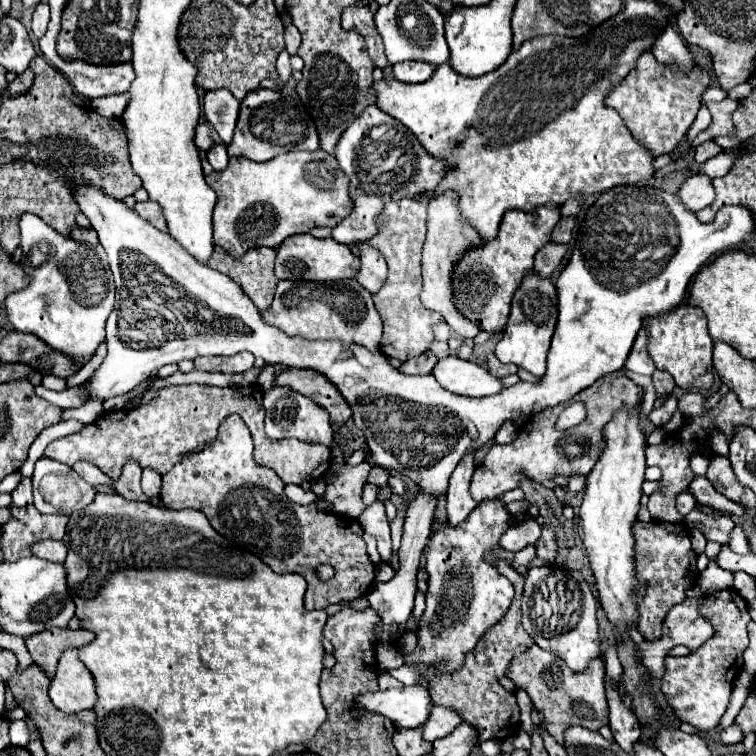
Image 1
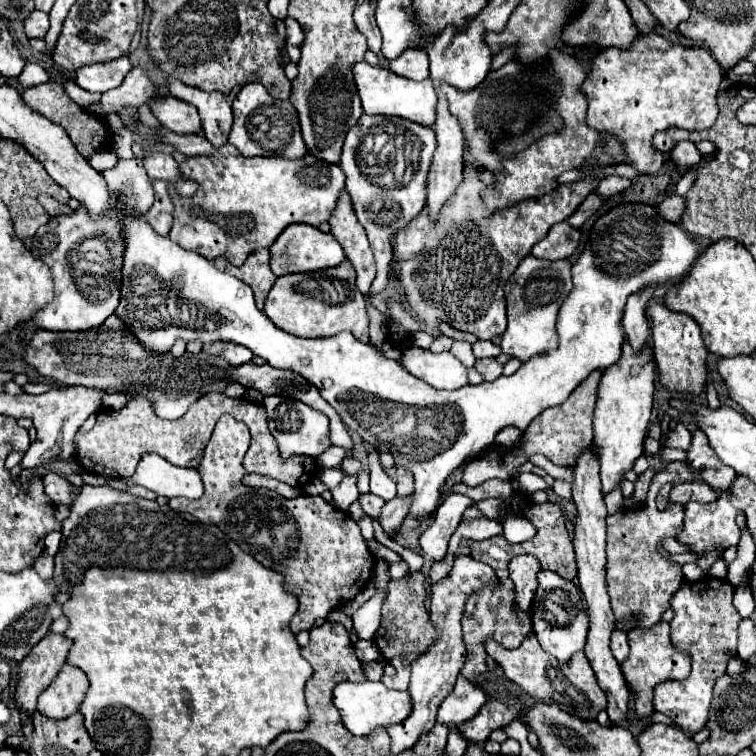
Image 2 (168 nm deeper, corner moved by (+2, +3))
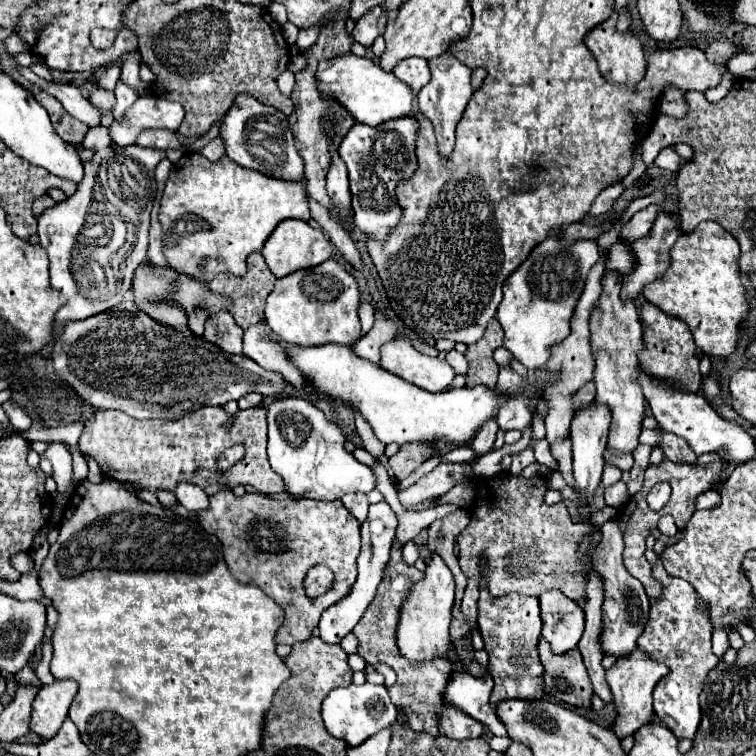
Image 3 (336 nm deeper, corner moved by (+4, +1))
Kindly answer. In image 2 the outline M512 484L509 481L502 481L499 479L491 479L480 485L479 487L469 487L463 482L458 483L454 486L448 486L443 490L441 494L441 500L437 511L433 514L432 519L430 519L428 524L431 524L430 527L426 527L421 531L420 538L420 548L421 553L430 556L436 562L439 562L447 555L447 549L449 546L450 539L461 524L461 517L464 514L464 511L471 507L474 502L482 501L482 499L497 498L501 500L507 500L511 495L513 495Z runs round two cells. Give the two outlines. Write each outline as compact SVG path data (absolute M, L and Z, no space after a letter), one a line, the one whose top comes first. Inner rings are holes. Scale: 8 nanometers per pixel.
M491 479L480 485L479 487L469 487L463 482L454 486L448 486L443 490L441 498L445 498L446 494L453 491L458 494L470 496L474 502L482 501L482 499L497 498L507 500L513 495L512 484L509 481L502 481L499 479Z
M453 491L445 495L445 498L440 500L437 511L433 514L426 527L421 531L420 548L421 553L430 556L436 562L439 562L447 555L447 549L450 539L461 524L461 517L464 511L471 507L474 501L470 496L455 493Z

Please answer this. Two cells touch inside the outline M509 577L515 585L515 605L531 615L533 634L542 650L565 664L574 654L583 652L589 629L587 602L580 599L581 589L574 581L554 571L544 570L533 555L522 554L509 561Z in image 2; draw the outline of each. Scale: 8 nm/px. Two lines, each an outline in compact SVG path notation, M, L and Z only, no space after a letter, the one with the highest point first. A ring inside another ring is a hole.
M522 554L509 561L509 577L515 585L515 605L519 610L531 612L531 603L538 586L537 574L541 571L538 558Z
M544 570L537 574L538 586L531 603L531 620L533 634L538 639L542 650L556 657L558 662L565 664L574 654L583 652L589 629L587 602L580 599L581 589L574 581L564 579L554 571Z

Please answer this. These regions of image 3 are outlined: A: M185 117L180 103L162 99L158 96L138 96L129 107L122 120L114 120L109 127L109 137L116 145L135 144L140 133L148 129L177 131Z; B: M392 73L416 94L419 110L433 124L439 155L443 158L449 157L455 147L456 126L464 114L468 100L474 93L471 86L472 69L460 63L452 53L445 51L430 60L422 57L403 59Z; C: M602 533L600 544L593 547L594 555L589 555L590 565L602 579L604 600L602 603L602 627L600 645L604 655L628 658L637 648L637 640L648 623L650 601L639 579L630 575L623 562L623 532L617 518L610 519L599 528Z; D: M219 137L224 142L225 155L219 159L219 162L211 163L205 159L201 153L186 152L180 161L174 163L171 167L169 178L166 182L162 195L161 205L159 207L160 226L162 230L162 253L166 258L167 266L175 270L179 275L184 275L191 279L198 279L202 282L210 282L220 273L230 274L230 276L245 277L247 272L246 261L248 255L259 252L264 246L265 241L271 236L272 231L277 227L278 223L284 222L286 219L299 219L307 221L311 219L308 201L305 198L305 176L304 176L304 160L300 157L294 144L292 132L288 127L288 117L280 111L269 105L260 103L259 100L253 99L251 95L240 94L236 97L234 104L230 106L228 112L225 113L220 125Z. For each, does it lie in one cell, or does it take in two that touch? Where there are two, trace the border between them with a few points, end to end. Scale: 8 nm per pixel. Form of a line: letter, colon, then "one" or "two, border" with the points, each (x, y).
A: one
B: two, border (428, 60), (430, 77), (417, 94)
C: one
D: two, border (225, 155), (233, 162), (245, 168), (257, 170), (282, 181), (298, 182), (303, 185)

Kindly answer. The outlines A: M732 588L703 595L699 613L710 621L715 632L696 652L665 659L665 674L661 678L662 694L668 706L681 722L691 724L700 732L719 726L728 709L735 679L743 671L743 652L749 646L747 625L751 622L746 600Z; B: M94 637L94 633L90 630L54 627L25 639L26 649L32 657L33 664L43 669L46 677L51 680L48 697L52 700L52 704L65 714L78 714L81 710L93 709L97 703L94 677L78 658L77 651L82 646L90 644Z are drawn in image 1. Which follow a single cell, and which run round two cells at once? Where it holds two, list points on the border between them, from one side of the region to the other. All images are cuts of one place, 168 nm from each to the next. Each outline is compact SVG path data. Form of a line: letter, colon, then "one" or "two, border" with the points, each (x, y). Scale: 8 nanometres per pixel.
A: one
B: two, border (76, 649), (70, 647), (61, 654), (57, 660), (51, 681)

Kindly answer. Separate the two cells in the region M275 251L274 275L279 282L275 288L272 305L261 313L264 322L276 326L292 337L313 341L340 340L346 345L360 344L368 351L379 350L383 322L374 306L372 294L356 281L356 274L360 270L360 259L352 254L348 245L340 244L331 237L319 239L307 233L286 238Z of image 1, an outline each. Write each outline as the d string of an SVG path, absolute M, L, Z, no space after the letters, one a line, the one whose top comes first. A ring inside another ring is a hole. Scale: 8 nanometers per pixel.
M311 233L291 236L286 238L275 251L274 275L279 280L331 282L355 278L360 270L360 259L352 254L348 245L340 244L331 237L319 239Z
M355 278L331 281L291 281L279 280L275 288L272 305L261 313L264 322L283 330L285 334L292 337L304 338L306 340L340 340L346 345L357 343L365 346L368 351L379 350L383 335L383 322L378 314L372 294L362 288Z

